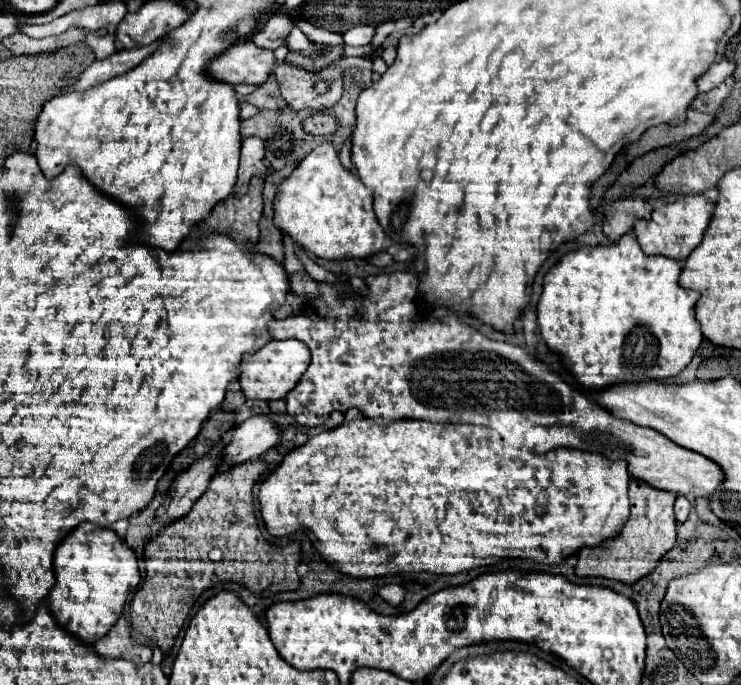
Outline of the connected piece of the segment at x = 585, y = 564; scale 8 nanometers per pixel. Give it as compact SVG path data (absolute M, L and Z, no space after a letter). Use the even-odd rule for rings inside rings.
M638 479L630 481L630 517L622 533L614 539L604 541L600 547L582 549L578 553L576 575L578 577L604 577L620 583L636 583L658 565L658 561L676 543L676 519L674 519L674 493L654 489Z

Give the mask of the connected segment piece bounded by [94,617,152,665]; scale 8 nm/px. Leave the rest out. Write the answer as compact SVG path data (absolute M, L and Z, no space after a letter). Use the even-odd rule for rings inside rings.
M124 617L118 619L112 631L104 639L100 639L94 645L94 649L102 659L128 659L136 665L144 665L152 659L152 647L142 647L132 643L130 625L126 623Z

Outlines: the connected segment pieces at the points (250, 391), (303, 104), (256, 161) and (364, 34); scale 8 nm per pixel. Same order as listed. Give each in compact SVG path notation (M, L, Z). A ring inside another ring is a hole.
M296 339L270 341L260 351L242 357L242 367L240 367L240 377L238 377L242 393L248 399L260 399L260 401L284 399L296 387L308 363L310 363L310 351L304 343Z
M278 63L274 75L280 87L280 95L288 103L290 109L314 109L322 111L332 107L342 97L342 65L332 65L326 71L310 73L288 63ZM318 81L328 83L326 93L316 93L314 87Z
M246 137L242 141L240 153L240 169L238 169L238 183L234 193L244 195L248 191L248 183L252 177L264 179L270 169L264 165L264 143L258 137Z
M358 25L358 27L352 27L350 31L344 33L344 43L346 45L352 45L352 47L362 47L362 45L370 45L372 43L372 37L374 37L374 27L370 25Z

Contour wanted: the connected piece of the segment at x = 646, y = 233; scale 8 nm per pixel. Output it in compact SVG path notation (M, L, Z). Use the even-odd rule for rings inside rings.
M704 195L678 197L674 203L668 203L660 209L652 211L650 221L640 219L634 223L636 241L640 243L640 247L646 255L664 255L670 259L684 261L694 251L694 247L702 241L704 231L710 223L712 211L714 211L714 203Z

